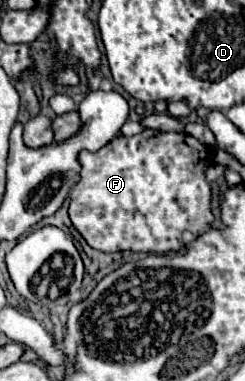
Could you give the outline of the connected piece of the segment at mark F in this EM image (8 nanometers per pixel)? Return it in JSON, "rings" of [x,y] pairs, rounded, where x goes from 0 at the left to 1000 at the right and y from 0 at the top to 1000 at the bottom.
{"rings":[[[588,339],[563,354],[465,360],[441,381],[400,396],[335,391],[318,423],[335,433],[327,475],[286,496],[278,564],[318,612],[351,627],[376,654],[424,664],[539,659],[539,664],[718,664],[751,654],[743,617],[759,606],[816,622],[857,601],[873,564],[857,554],[865,491],[841,475],[841,444],[873,417],[865,386],[816,375],[767,349],[669,349],[637,339]]]}

